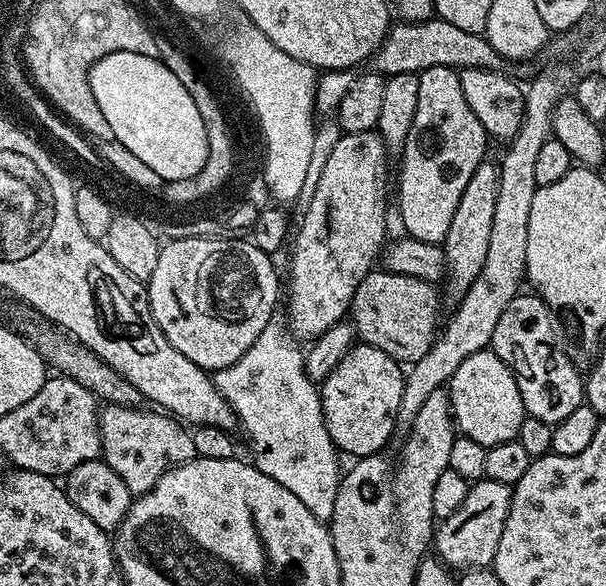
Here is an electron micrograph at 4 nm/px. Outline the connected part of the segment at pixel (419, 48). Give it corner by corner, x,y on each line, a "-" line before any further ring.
434,17
418,23
394,22
385,35
385,40
373,54
371,66
376,74
386,77
399,73
418,76
432,67
452,67
461,71
467,69
500,71
503,60
499,53
495,53
495,49
486,41
484,35
466,33
456,25

